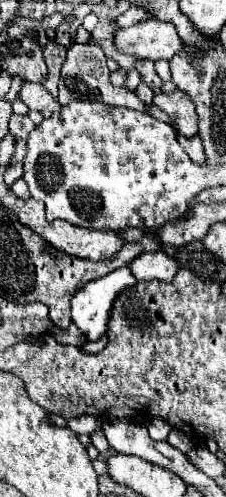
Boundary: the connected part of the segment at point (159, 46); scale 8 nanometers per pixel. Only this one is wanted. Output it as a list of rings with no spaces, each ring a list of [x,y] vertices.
[[[147,19],[133,27],[119,29],[113,35],[113,45],[123,53],[137,55],[141,59],[151,59],[151,61],[171,59],[179,51],[185,51],[189,55],[193,53],[201,55],[201,51],[183,45],[171,23],[157,21],[157,19]]]

